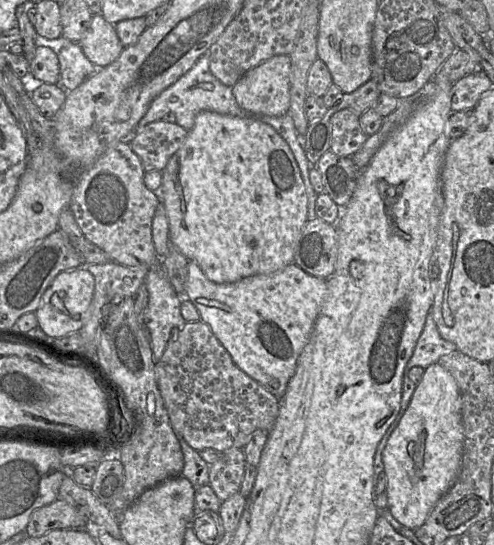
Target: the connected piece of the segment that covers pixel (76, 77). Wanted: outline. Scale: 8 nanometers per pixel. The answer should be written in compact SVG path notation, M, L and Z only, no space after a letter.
M62 42L57 46L56 53L60 67L57 86L66 92L76 89L97 70L78 43Z

